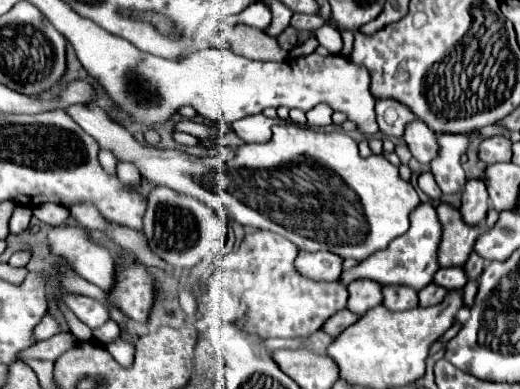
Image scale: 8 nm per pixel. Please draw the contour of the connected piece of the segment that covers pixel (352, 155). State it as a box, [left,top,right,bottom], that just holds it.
[67,105,419,261]

